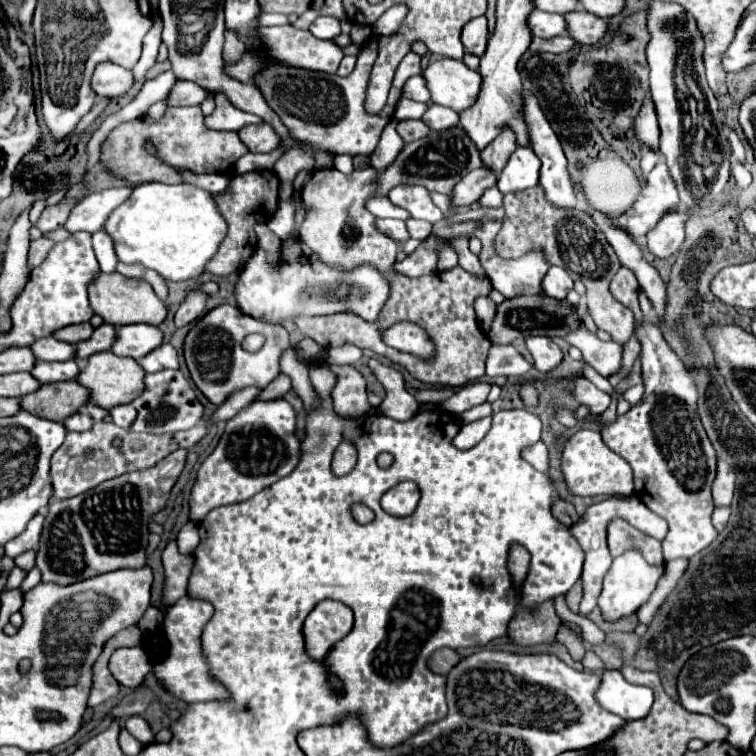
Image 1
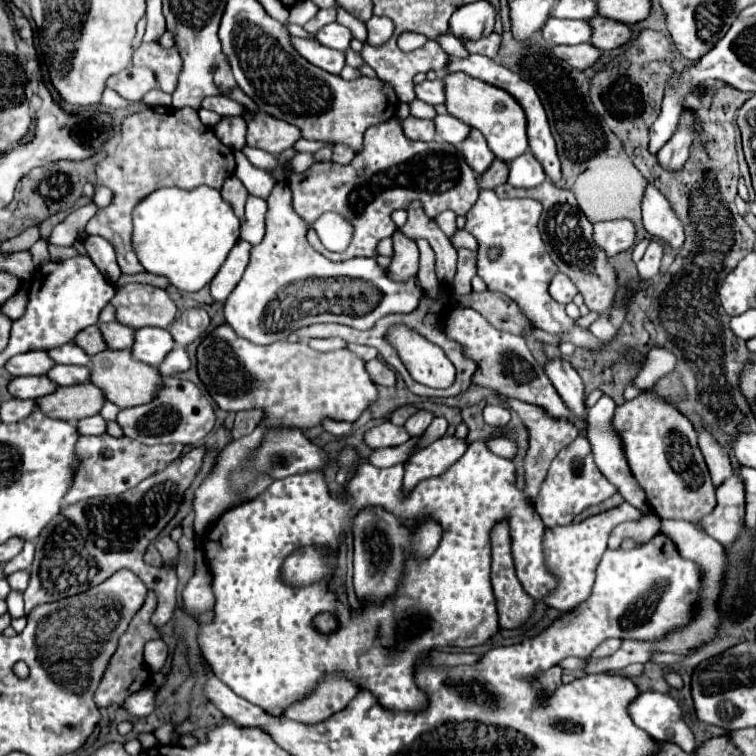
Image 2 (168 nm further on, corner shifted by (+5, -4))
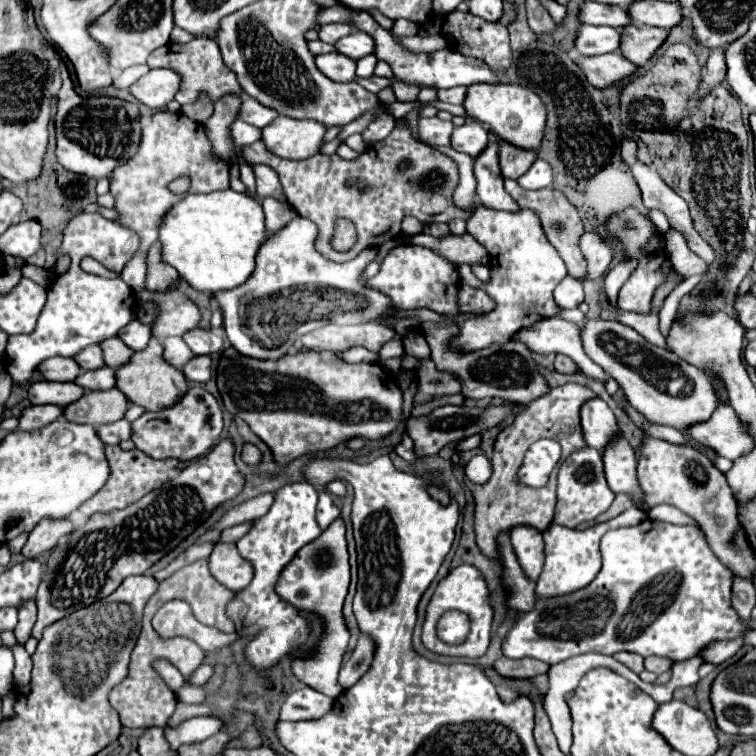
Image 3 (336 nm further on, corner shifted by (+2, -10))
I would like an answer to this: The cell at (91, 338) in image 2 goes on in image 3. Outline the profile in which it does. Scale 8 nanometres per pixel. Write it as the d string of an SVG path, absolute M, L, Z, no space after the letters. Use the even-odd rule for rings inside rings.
M112 338L112 340L104 340L102 344L104 350L104 362L110 368L120 368L122 364L126 364L130 360L130 356L134 354L130 348L126 348L126 344L122 344L120 338Z

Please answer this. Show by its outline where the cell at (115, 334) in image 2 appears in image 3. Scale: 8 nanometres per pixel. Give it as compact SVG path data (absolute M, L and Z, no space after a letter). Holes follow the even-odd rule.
M132 320L132 322L130 322L126 328L122 328L122 332L120 332L120 340L122 340L128 348L132 348L132 350L142 350L142 348L146 348L150 336L152 336L150 326L144 326L144 324L138 322L138 320Z

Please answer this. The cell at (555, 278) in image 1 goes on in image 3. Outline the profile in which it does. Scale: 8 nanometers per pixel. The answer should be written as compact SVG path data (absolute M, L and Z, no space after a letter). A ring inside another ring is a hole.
M566 276L554 290L554 300L560 308L578 308L578 304L584 302L584 290L582 282Z

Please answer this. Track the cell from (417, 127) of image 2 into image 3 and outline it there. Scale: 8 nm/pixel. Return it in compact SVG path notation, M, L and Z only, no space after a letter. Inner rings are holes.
M422 118L418 122L418 128L420 128L420 138L428 144L434 144L434 146L450 146L450 136L452 136L452 130L454 130L454 124L452 122L444 122L440 118Z

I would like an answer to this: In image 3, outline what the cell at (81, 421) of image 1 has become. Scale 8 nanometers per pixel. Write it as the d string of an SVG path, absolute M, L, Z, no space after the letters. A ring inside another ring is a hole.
M118 420L118 422L110 422L110 424L102 424L98 428L100 438L106 444L118 444L122 440L130 440L130 432L132 432L132 424L128 420Z

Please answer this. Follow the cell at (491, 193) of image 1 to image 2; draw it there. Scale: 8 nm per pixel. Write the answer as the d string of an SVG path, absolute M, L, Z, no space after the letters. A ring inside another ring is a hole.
M481 190L475 206L467 214L465 230L477 238L479 250L477 250L477 274L485 280L487 288L493 292L501 292L509 296L513 302L519 304L523 314L531 318L531 322L561 338L563 342L571 342L575 346L583 346L589 352L597 354L603 350L603 344L587 330L577 324L577 320L569 318L565 314L565 306L555 302L547 286L551 278L557 274L557 266L551 260L551 256L545 250L545 244L539 234L539 218L541 218L541 206L539 202L531 198L513 198L513 200L501 200L493 190ZM495 246L501 250L501 256L491 262L487 258L487 250Z

